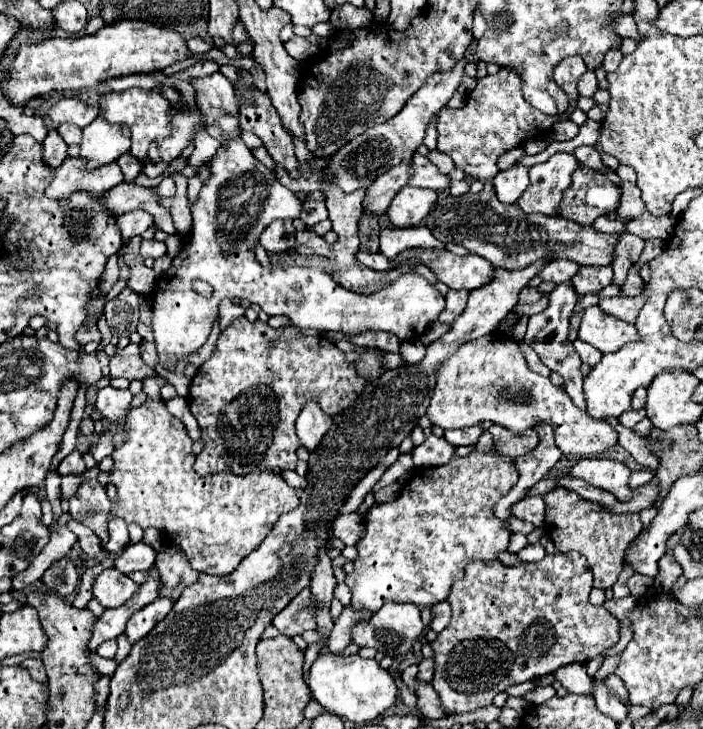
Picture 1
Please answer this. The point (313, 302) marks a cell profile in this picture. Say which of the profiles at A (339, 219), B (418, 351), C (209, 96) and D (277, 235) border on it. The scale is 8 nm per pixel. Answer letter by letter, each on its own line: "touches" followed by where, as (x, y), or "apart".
A: touches (361, 292)
B: touches (410, 340)
C: touches (218, 126)
D: touches (268, 224)

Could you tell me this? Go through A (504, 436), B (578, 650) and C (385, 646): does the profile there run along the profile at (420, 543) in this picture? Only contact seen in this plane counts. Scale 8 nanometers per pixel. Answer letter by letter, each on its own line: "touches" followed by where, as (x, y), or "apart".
A: touches (503, 456)
B: touches (464, 573)
C: touches (399, 602)

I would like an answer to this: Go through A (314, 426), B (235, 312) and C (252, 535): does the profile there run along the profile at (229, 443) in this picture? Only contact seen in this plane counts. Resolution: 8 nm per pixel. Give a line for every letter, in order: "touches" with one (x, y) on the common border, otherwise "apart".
A: touches (300, 411)
B: touches (232, 323)
C: touches (230, 471)

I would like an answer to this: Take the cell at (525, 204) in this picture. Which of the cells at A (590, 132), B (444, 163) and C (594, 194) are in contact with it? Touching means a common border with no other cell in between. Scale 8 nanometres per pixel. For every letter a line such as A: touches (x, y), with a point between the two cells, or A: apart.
A: touches (550, 157)
B: apart
C: touches (565, 190)

